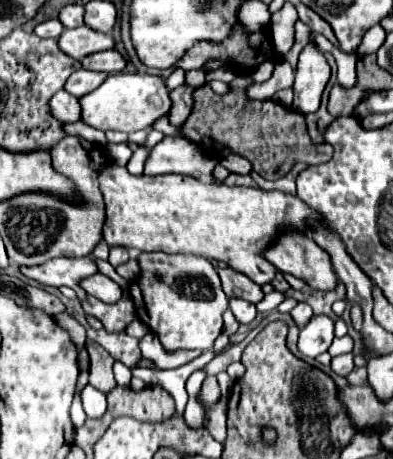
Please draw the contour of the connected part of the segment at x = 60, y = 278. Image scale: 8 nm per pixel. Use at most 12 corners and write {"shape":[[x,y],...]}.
{"shape":[[53,258],[43,266],[23,266],[23,276],[43,286],[69,286],[82,301],[79,280],[95,274],[85,258]]}

